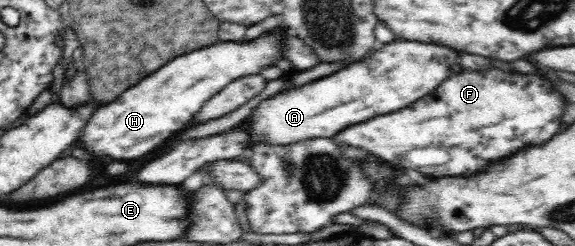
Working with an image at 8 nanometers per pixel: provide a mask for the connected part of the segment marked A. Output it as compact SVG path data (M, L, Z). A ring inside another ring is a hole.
M399 38L391 42L389 44L380 44L377 47L377 52L371 52L371 54L367 54L363 60L357 60L350 64L347 67L347 70L338 70L329 76L321 77L311 82L302 84L298 87L291 87L289 89L285 89L280 93L276 93L274 96L270 98L265 98L265 100L261 100L255 108L253 108L253 112L251 112L246 118L243 124L239 123L238 125L242 126L242 130L246 132L248 136L248 146L259 146L259 144L264 144L264 146L293 146L293 144L299 144L299 142L307 142L307 140L313 140L313 138L327 138L331 140L332 138L337 137L339 132L343 132L343 130L347 130L347 128L351 128L351 126L355 126L355 124L361 124L361 122L367 122L367 120L371 120L371 118L375 118L375 116L381 116L385 114L389 114L390 112L395 112L409 106L409 104L416 102L426 96L431 92L434 88L437 88L449 75L453 74L449 67L455 62L458 62L458 54L459 52L453 52L450 48L439 48L436 44L425 44L424 42L413 42L411 40L400 40Z

